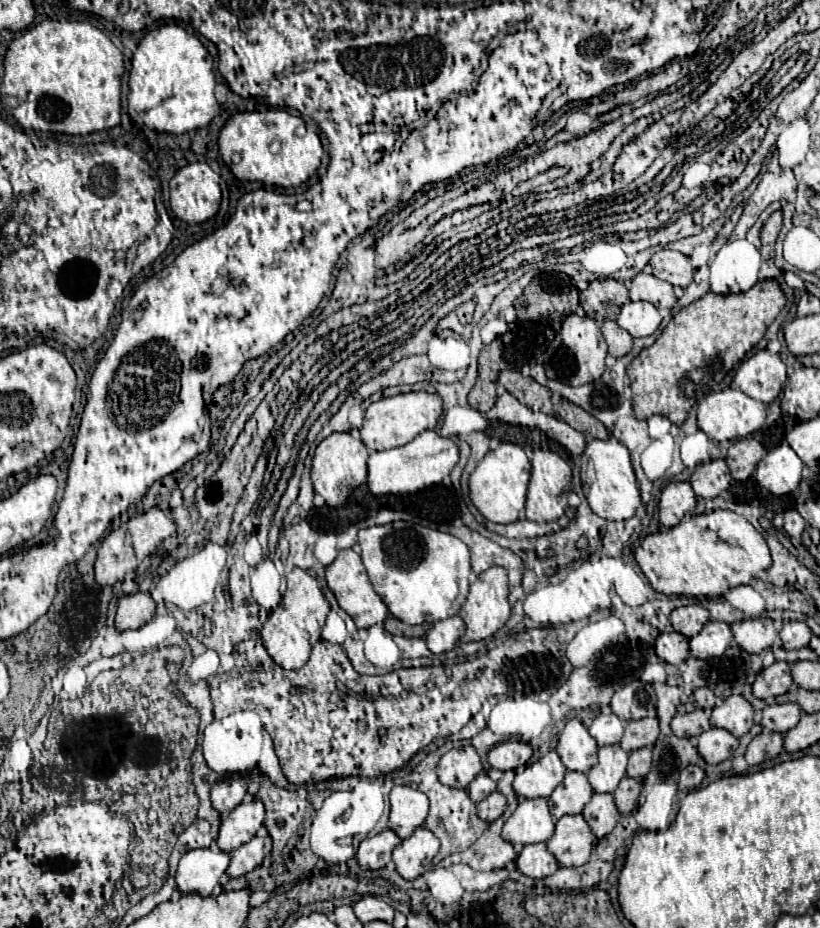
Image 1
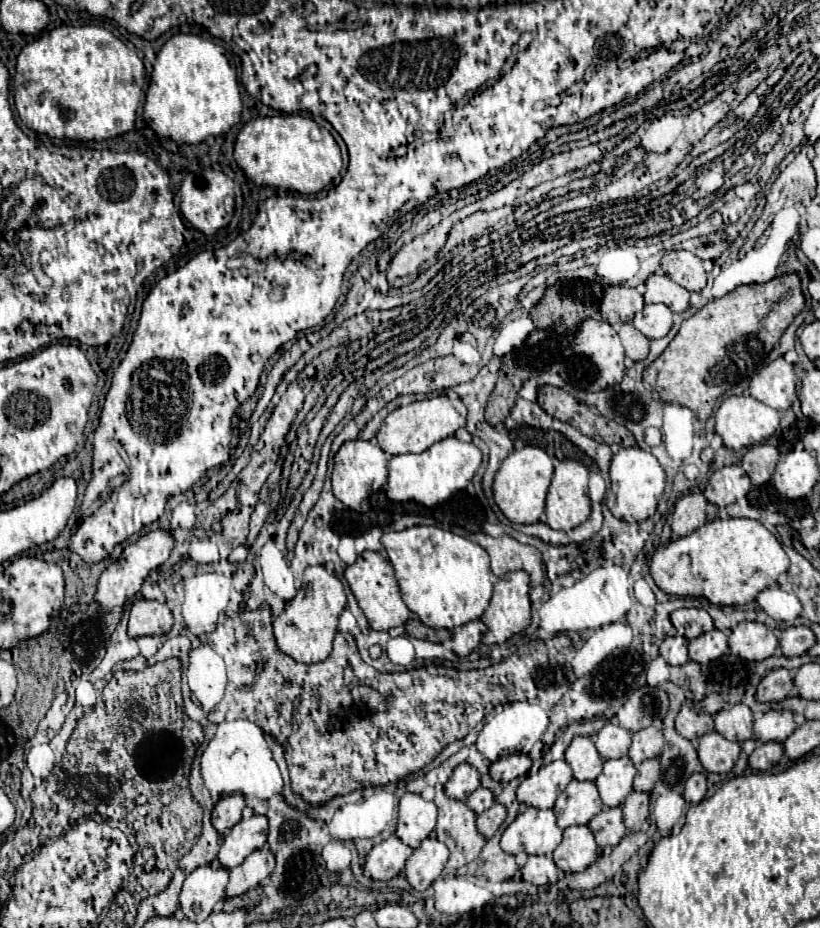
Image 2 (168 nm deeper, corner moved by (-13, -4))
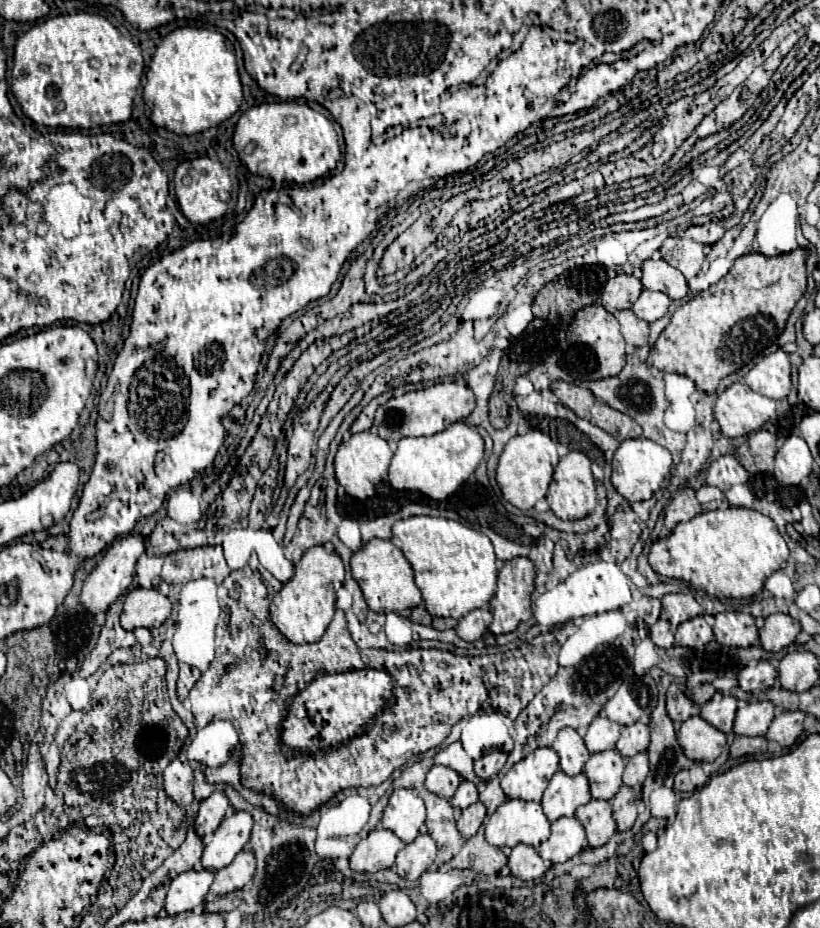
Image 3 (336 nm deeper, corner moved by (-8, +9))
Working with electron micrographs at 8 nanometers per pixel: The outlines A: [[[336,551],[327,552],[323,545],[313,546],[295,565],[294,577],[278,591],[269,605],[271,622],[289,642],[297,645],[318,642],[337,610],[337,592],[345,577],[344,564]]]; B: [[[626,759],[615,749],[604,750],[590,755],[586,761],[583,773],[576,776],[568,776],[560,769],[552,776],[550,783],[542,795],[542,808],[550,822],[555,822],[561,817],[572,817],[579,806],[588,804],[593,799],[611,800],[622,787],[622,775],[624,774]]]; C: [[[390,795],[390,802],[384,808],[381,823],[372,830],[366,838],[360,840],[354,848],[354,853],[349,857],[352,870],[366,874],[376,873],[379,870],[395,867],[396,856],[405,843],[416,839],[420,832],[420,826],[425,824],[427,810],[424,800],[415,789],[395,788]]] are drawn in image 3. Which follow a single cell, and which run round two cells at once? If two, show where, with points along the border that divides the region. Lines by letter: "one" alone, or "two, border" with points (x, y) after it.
A: one
B: two, border (582, 773), (588, 780), (589, 791), (593, 798)
C: two, border (379, 824), (391, 829), (405, 842)

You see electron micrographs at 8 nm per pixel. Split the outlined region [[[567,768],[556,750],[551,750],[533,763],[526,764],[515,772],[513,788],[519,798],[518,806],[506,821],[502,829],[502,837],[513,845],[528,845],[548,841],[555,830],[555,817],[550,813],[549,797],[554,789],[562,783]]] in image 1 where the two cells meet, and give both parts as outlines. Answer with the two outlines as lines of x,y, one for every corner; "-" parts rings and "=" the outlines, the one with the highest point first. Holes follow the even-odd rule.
551,750
533,763
526,764
515,772
513,788
518,798
549,798
562,783
567,768
556,750
=
519,798
518,806
506,821
502,837
513,845
548,841
555,830
555,817
550,813
549,798

